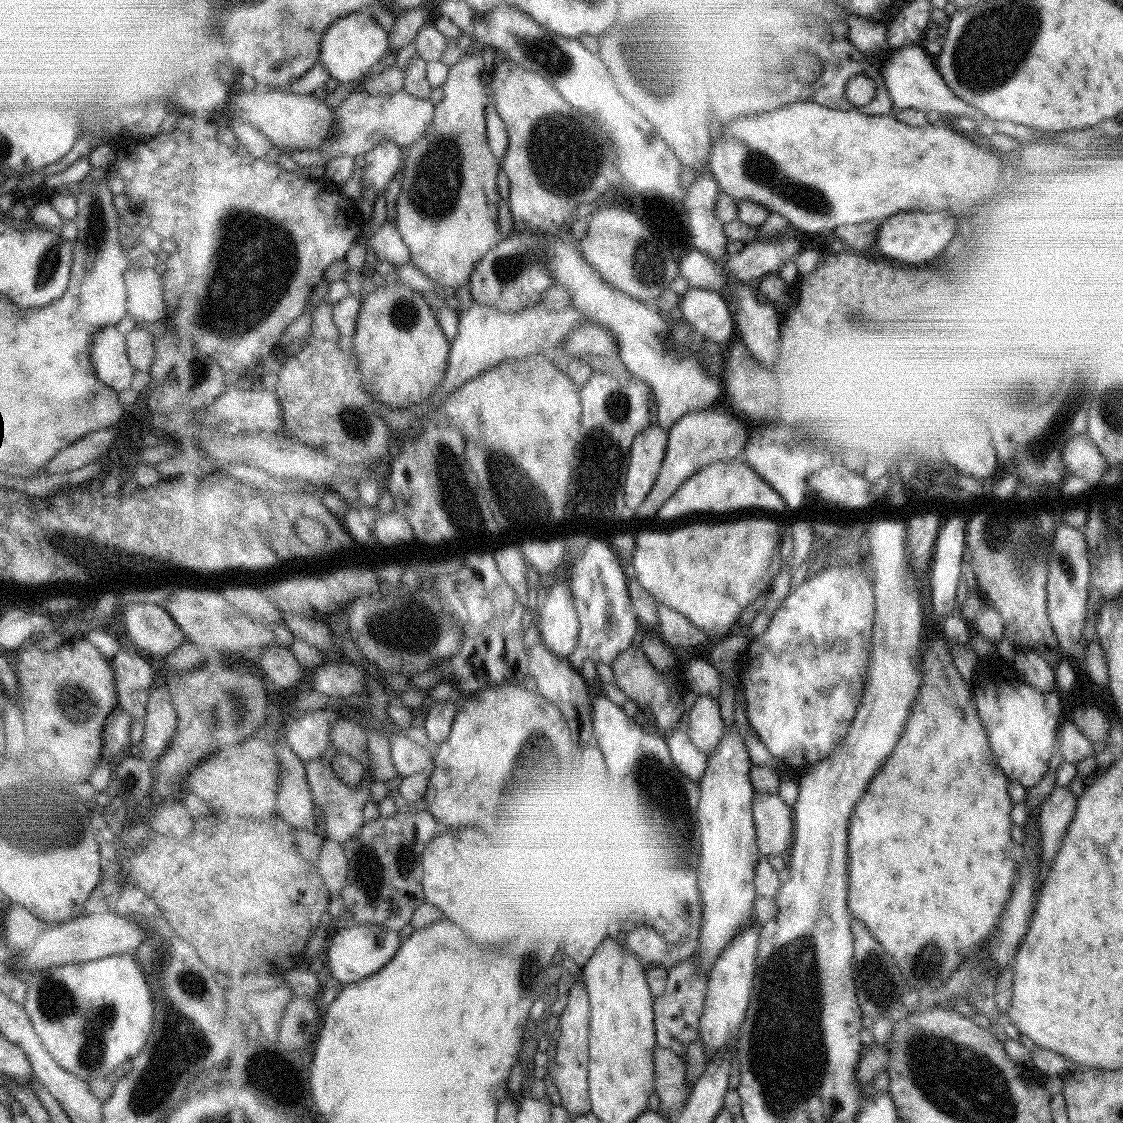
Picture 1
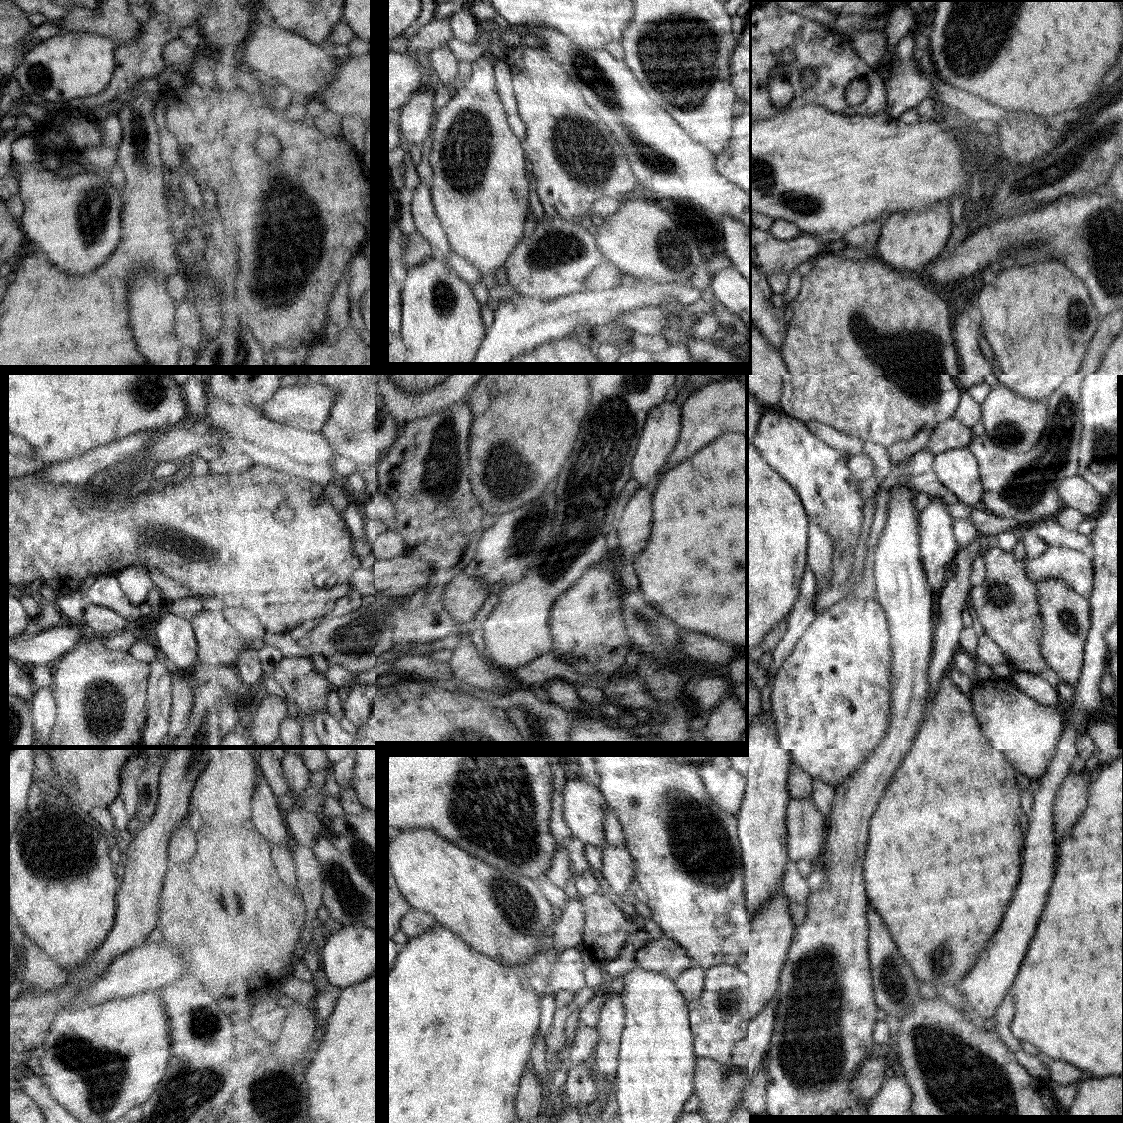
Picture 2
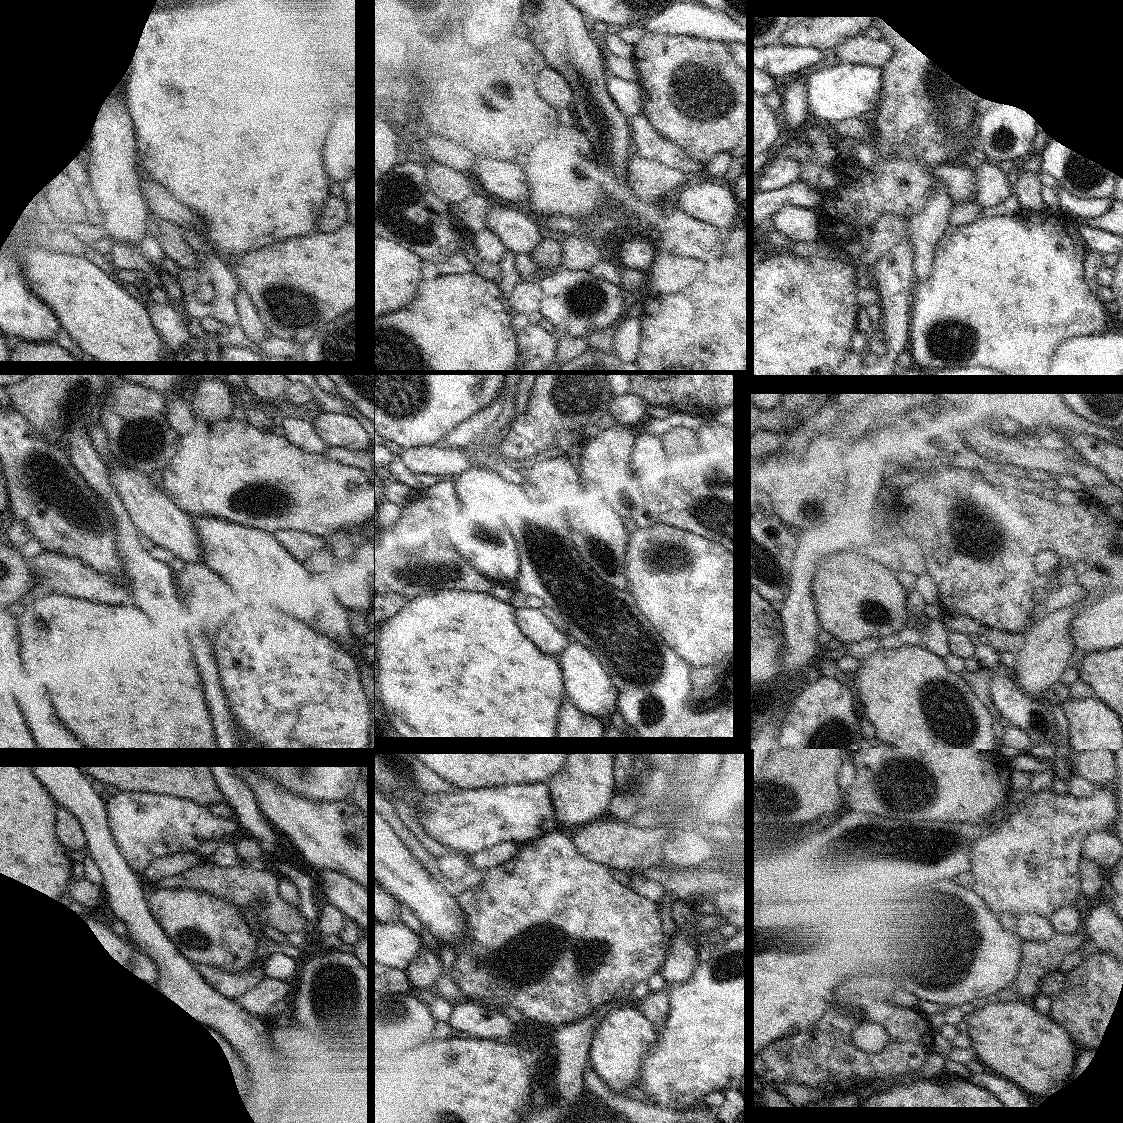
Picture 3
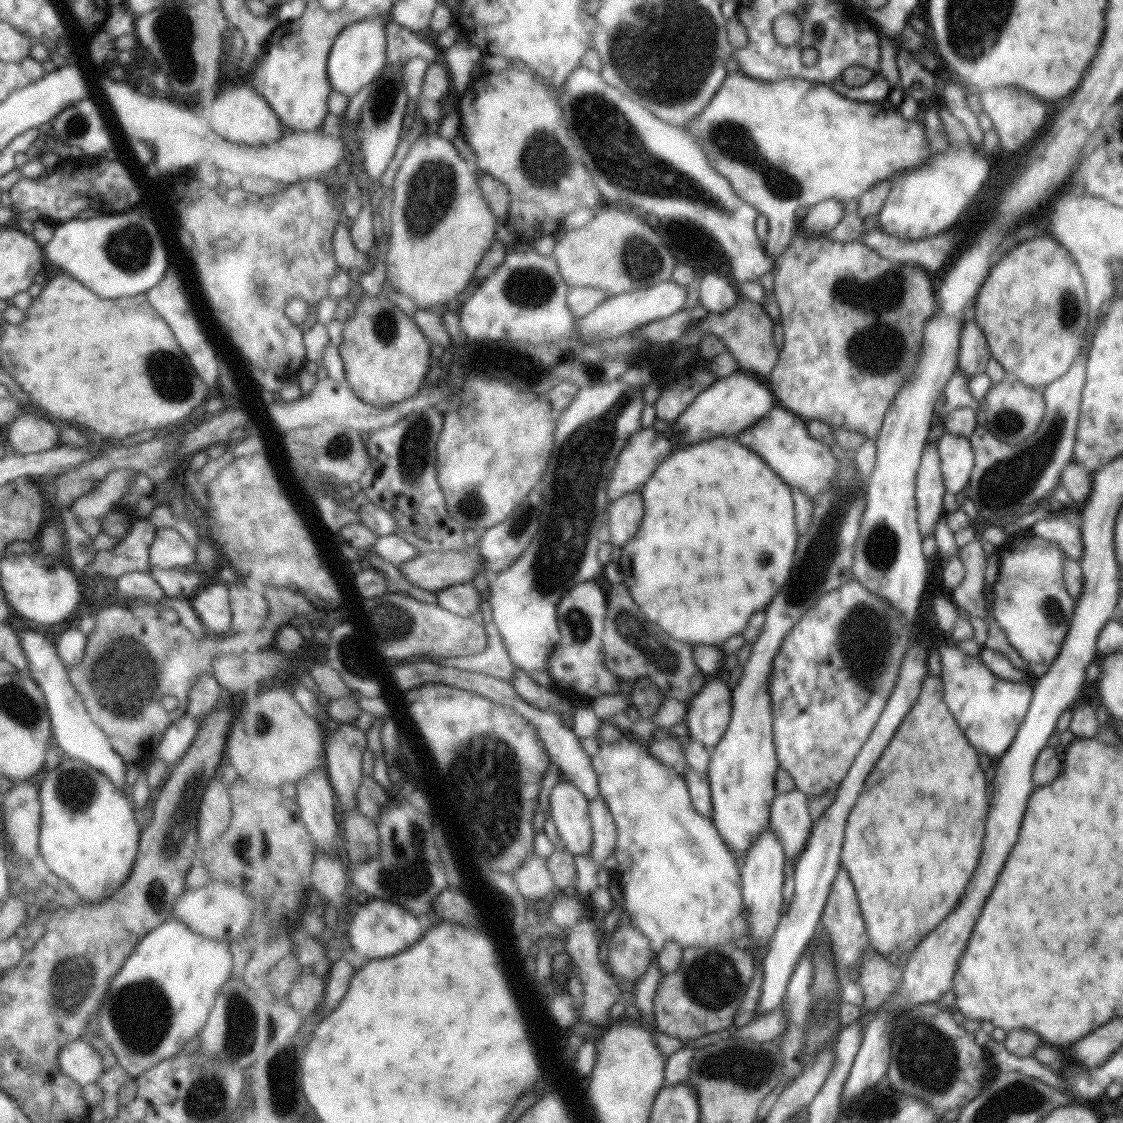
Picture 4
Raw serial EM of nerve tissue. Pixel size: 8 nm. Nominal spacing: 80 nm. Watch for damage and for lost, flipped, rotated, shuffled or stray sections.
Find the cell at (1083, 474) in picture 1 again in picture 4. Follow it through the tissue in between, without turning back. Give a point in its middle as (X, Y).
(1075, 479)

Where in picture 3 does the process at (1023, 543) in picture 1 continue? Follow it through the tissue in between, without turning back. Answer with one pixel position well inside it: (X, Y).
(257, 890)

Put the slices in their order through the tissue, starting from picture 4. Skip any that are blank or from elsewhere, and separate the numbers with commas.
4, 3, 2, 1

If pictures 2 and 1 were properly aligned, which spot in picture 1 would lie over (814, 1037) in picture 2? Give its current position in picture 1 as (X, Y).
(790, 1039)

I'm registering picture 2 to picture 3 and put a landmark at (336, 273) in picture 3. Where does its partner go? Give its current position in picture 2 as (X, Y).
(458, 891)

